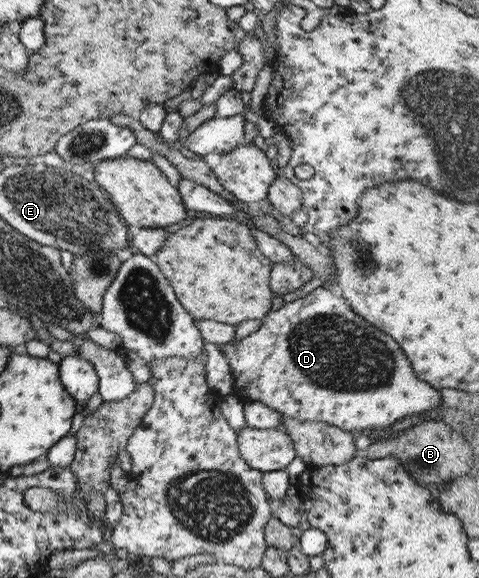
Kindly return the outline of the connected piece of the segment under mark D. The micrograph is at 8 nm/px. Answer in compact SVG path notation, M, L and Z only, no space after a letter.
M318 286L305 296L301 296L301 298L297 298L286 304L284 303L275 311L269 311L263 317L263 322L256 331L253 331L239 341L232 340L229 343L225 343L225 345L217 345L217 348L224 355L229 366L233 378L232 391L245 391L249 399L261 402L267 407L301 422L320 422L323 425L329 423L329 425L354 434L361 431L369 433L371 431L379 431L379 429L387 429L389 425L397 423L399 419L413 417L413 415L423 415L423 413L435 409L441 403L441 394L439 394L439 391L435 390L431 384L417 378L415 372L411 370L411 364L409 364L407 356L399 348L399 344L395 343L395 340L391 336L384 334L381 330L371 326L370 323L367 323L362 317L355 314L341 295L338 295L332 289L327 289L325 286Z

